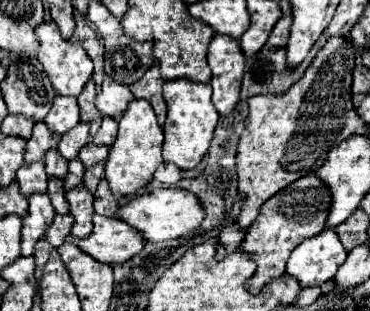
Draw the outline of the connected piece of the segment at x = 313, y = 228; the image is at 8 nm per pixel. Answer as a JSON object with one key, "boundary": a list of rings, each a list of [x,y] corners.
{"boundary":[[[307,174],[305,178],[293,182],[293,186],[287,186],[285,190],[277,192],[261,206],[259,216],[247,228],[247,234],[239,246],[239,252],[247,254],[257,264],[257,272],[245,282],[245,286],[249,286],[249,292],[259,294],[263,286],[285,274],[285,262],[289,254],[305,238],[311,238],[325,228],[329,202],[331,202],[331,194],[327,186],[315,174]]]}

